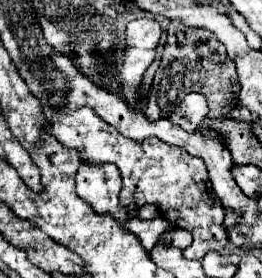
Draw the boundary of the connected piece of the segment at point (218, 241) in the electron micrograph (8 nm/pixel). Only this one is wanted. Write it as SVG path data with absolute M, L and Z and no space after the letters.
M79 108L79 110L55 110L53 114L47 110L49 118L49 134L55 136L63 146L73 148L79 152L81 162L89 164L115 164L123 178L123 188L119 202L121 206L143 206L153 204L159 208L161 216L173 226L183 228L193 234L193 244L183 250L187 260L201 260L207 252L223 250L227 242L227 230L223 228L225 212L223 204L213 194L209 186L209 174L203 160L191 156L181 146L165 144L157 138L149 138L143 142L133 142L109 124L105 124L93 110Z

